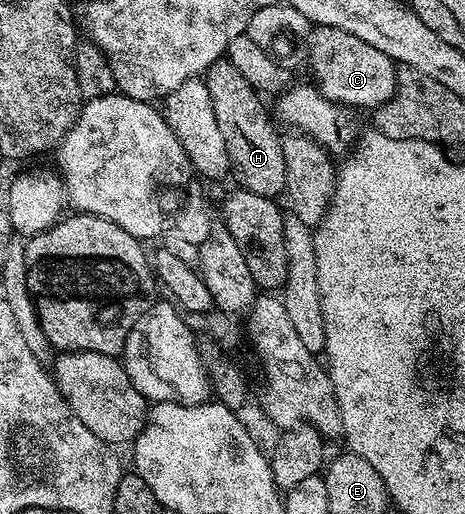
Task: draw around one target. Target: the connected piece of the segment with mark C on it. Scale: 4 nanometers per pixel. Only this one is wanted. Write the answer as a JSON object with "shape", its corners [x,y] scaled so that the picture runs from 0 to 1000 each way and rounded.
{"shape":[[[682,49],[667,58],[656,86],[675,163],[699,193],[763,216],[804,216],[849,187],[852,121],[828,99],[794,91],[785,76],[768,76],[768,68],[733,60],[733,53]]]}

